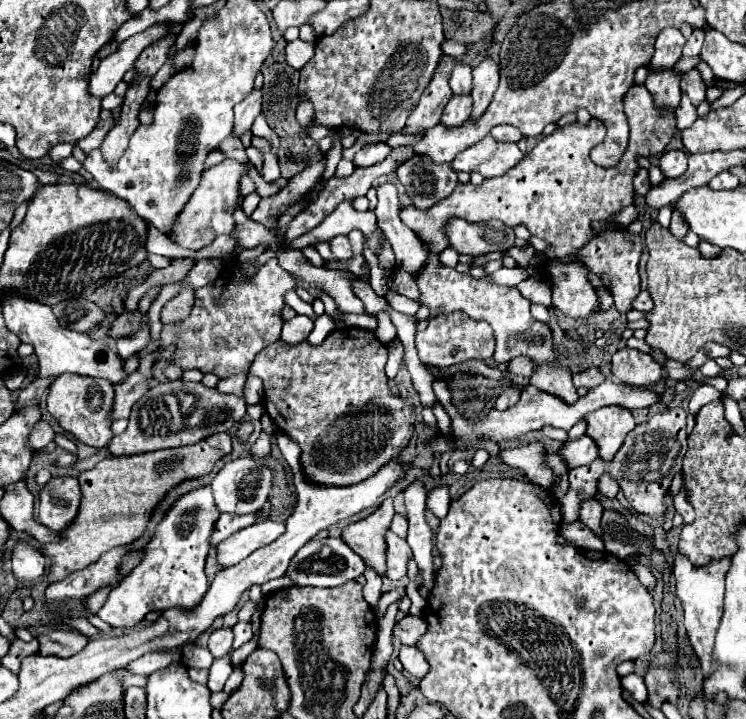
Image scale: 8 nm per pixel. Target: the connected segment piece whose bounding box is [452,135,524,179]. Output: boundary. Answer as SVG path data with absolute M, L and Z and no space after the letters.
M486 135L474 147L462 151L462 155L452 161L452 167L454 171L478 171L482 177L490 179L504 175L520 159L524 159L524 153L516 143L498 143Z

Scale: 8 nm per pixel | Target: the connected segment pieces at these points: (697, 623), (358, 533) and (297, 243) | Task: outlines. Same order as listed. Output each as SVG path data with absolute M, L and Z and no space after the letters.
M676 555L674 559L674 577L676 577L676 595L684 607L684 631L690 637L690 643L700 657L702 673L710 671L710 651L714 647L714 635L722 617L722 601L724 601L724 577L730 567L730 557L714 559L704 567L696 567L688 557Z
M386 499L372 515L366 519L346 525L342 529L342 541L356 551L366 565L374 567L378 575L384 575L386 571L386 543L384 533L390 527L394 515L392 499Z
M342 201L314 231L308 231L304 237L294 239L294 243L286 243L288 247L302 249L306 245L318 245L330 241L336 235L348 235L352 229L360 229L365 239L370 239L376 231L376 215L374 211L356 211L350 201Z

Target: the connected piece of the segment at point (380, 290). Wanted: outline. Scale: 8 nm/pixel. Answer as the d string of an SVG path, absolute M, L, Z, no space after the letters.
M364 248L363 255L370 267L370 285L372 289L377 295L385 297L386 293L389 291L387 280L385 280L387 278L385 270L379 267L378 260L373 251Z

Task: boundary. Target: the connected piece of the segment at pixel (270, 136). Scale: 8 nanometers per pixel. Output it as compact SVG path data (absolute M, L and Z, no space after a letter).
M260 114L254 121L251 129L252 136L265 137L271 143L271 152L277 153L280 147L278 135L270 128L264 115Z

